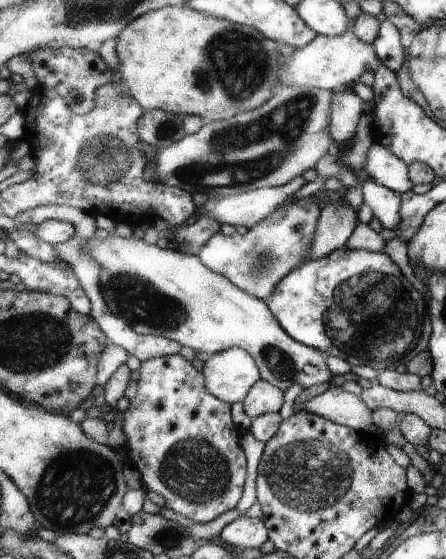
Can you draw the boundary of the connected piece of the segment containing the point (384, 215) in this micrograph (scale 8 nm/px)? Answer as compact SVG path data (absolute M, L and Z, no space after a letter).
M364 176L366 183L362 187L363 200L372 209L373 216L386 229L399 225L402 195L381 186L378 182Z

